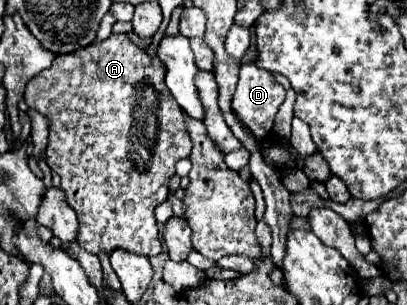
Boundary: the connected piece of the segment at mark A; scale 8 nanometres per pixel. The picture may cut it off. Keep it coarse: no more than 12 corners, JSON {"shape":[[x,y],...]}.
{"shape":[[125,35],[27,83],[77,243],[155,257],[191,155],[165,65]]}

